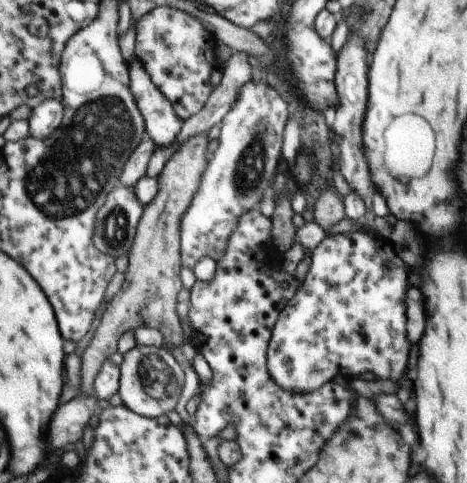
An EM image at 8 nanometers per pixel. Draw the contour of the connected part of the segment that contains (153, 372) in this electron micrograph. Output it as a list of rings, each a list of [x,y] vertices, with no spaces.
[[[137,345],[123,355],[119,394],[123,404],[144,417],[167,415],[176,407],[184,387],[184,371],[164,347]]]

